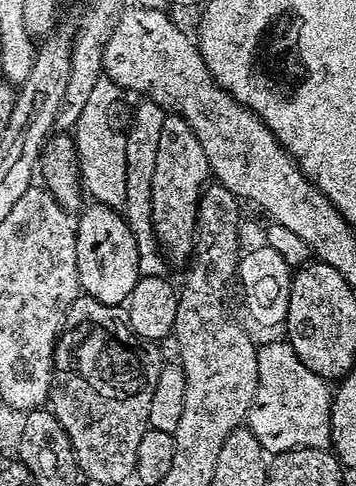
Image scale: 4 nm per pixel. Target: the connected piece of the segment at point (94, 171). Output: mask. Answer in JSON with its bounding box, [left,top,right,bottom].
[74,76,126,208]

